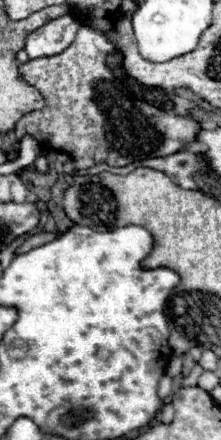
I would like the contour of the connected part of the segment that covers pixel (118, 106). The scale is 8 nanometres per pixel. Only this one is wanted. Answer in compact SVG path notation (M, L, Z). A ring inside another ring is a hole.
M84 24L84 26L80 28L80 32L76 34L76 40L74 40L64 52L60 52L60 54L56 54L56 56L50 56L50 58L36 58L36 60L30 60L30 62L22 64L22 66L20 66L20 74L24 76L24 80L26 80L28 84L32 84L34 88L38 88L38 90L42 92L42 96L44 96L44 100L46 100L46 106L44 106L42 110L28 112L26 116L22 116L22 118L16 122L16 138L22 140L22 136L30 134L30 136L34 136L34 138L38 140L38 144L40 144L42 148L50 148L50 150L68 154L68 156L74 160L76 170L90 168L90 166L94 166L94 164L98 164L98 162L106 162L108 166L128 166L128 164L132 164L132 162L140 162L140 160L146 160L146 158L156 158L156 156L170 156L170 154L176 154L176 152L180 152L184 146L196 142L196 134L200 132L200 124L198 124L194 118L188 118L188 116L176 116L174 112L164 112L164 110L160 110L160 108L156 108L156 106L152 106L152 104L146 104L146 102L136 100L134 96L126 94L124 88L120 88L120 82L114 78L114 74L108 70L108 66L106 66L106 70L104 70L104 60L106 60L108 54L114 52L114 50L116 50L114 44L106 38L104 32L100 32L100 30L96 30L96 28L88 26L88 24Z

